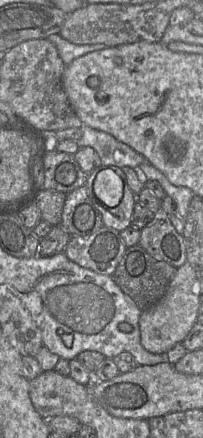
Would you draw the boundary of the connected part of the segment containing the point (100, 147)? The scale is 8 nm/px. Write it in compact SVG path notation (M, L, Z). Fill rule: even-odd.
M82 126L82 137L77 143L79 147L92 147L98 153L103 166L138 168L148 162L143 155L127 144L89 126Z

